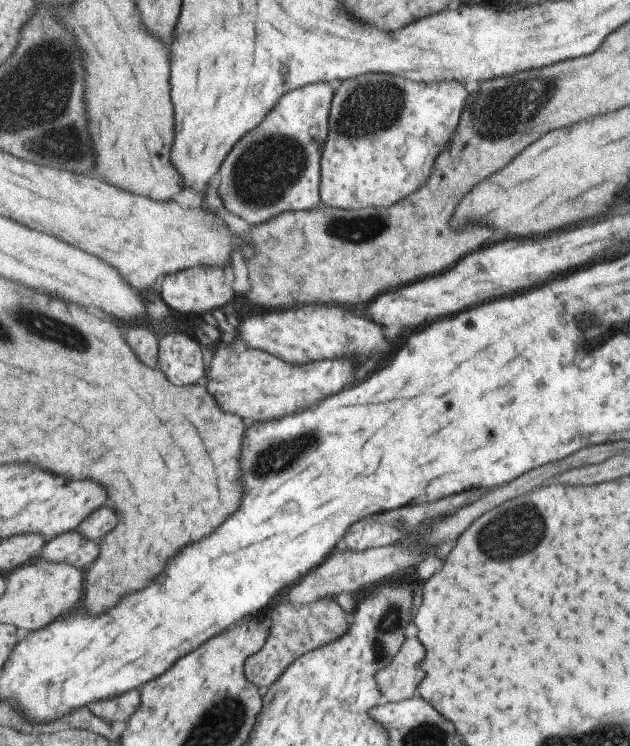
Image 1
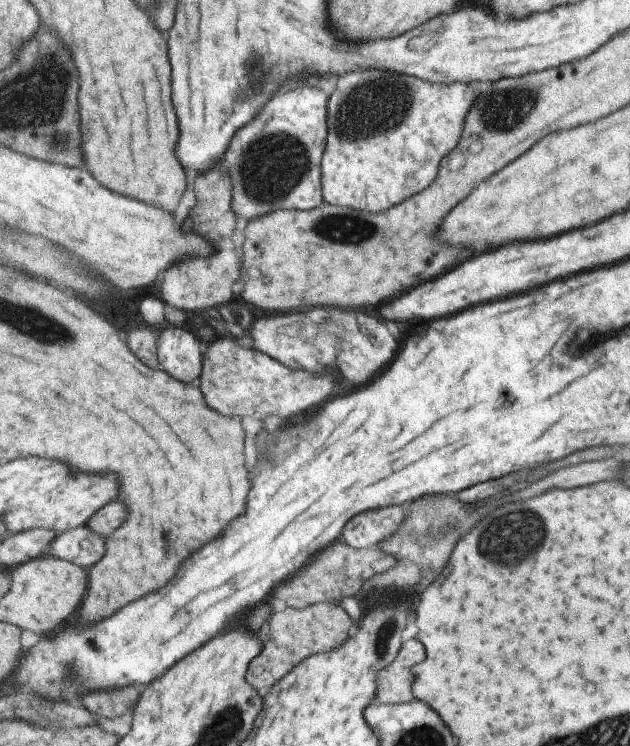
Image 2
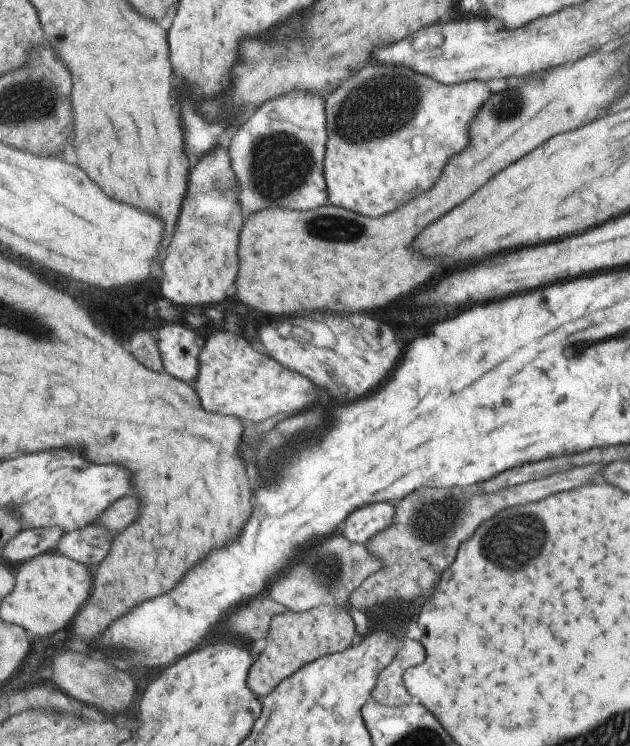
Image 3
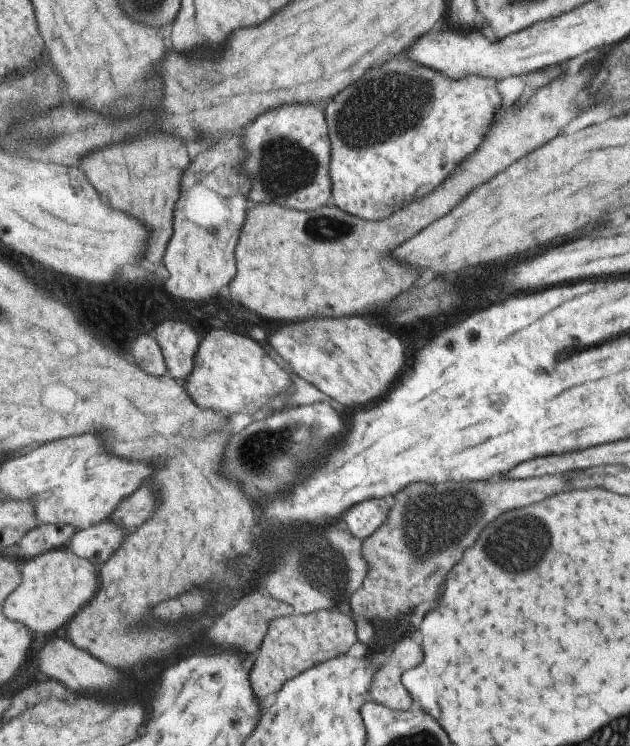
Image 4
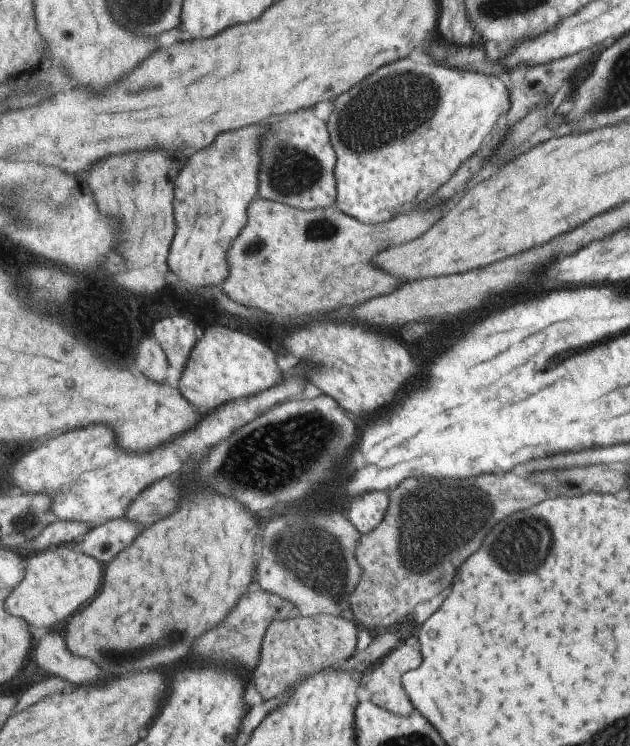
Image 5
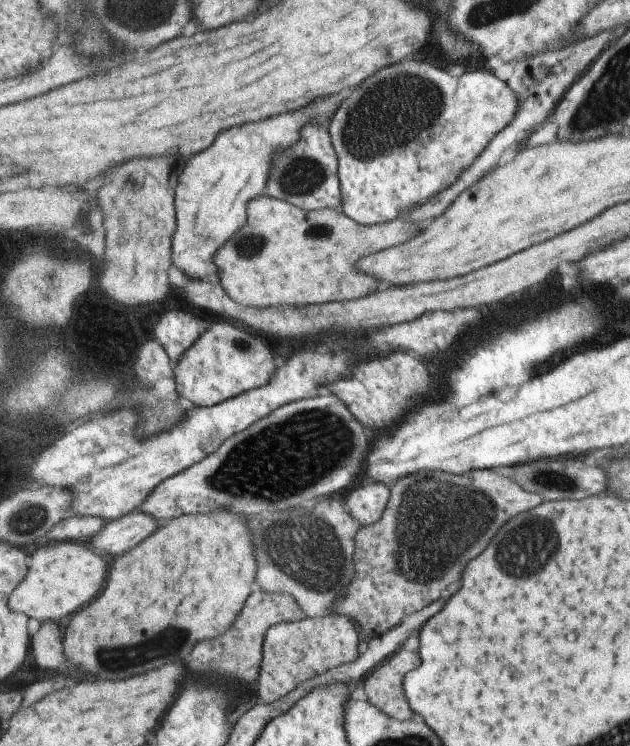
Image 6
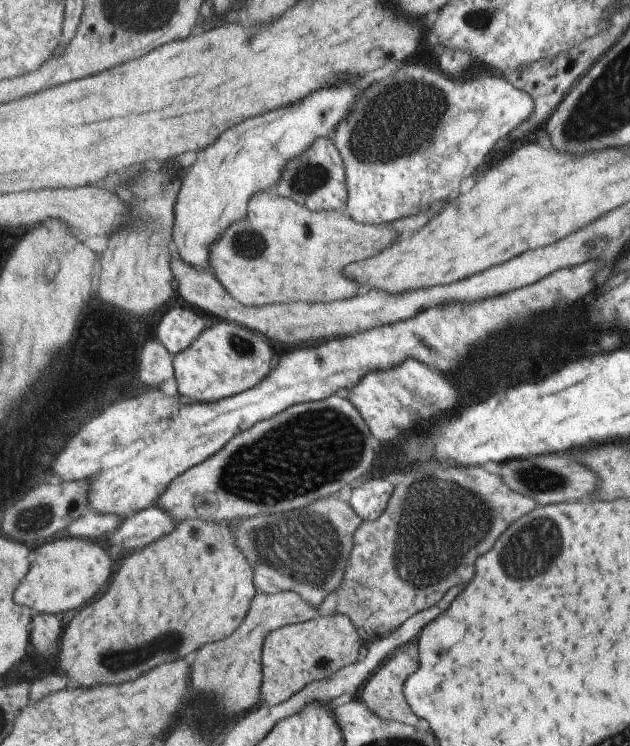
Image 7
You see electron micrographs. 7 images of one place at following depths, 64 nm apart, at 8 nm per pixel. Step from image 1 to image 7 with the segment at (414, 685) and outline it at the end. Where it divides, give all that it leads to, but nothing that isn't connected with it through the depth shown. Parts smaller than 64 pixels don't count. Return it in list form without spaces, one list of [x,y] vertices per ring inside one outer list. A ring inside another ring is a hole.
[[[401,648],[395,650],[391,654],[389,660],[383,662],[383,666],[367,680],[367,684],[361,690],[361,698],[363,702],[371,708],[373,714],[377,714],[381,720],[385,722],[401,722],[407,726],[415,726],[419,724],[419,716],[413,712],[407,696],[405,696],[405,686],[409,682],[409,678],[419,670],[419,662],[415,662],[409,654],[405,654]]]

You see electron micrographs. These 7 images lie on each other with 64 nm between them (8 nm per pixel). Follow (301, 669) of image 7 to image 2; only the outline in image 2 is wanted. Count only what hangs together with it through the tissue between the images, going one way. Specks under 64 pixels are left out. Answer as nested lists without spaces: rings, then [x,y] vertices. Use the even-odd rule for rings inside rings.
[[[333,602],[317,604],[305,610],[287,608],[285,612],[277,612],[271,618],[269,628],[265,630],[269,632],[269,640],[265,642],[261,656],[253,660],[253,668],[251,668],[253,674],[249,674],[249,684],[253,684],[253,688],[257,688],[261,696],[265,696],[279,680],[285,680],[287,674],[291,674],[297,666],[301,666],[311,656],[327,654],[341,648],[341,644],[347,644],[349,638],[353,638],[355,630],[357,630],[355,620],[347,614],[347,610],[341,604],[333,604]]]

